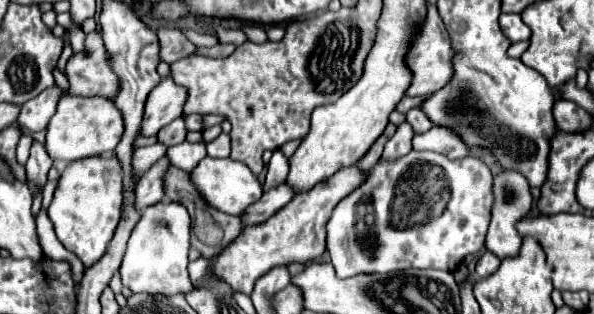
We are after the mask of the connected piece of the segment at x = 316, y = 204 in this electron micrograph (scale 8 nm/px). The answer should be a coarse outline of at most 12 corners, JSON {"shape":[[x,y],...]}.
{"shape":[[357,166],[299,192],[217,254],[213,274],[251,294],[275,266],[325,252],[335,204],[365,180]]}

